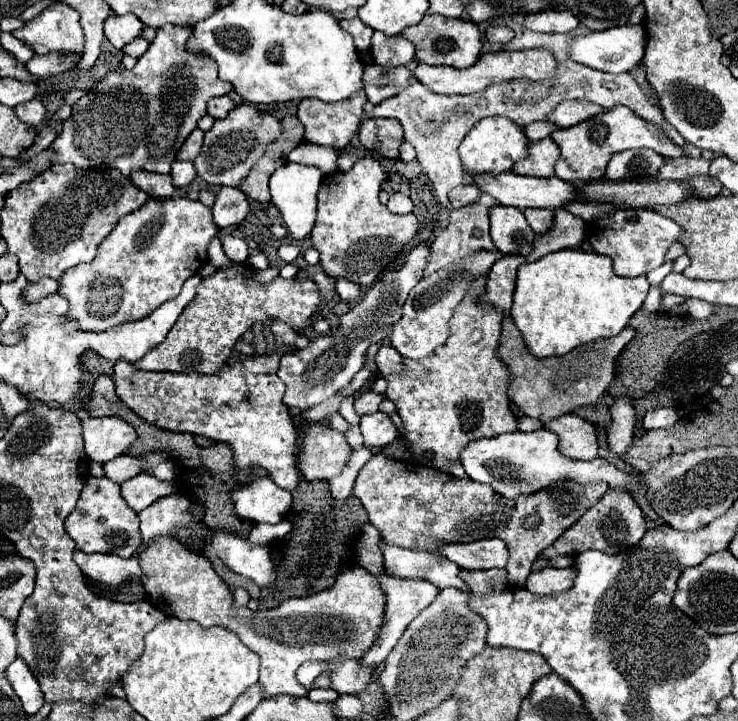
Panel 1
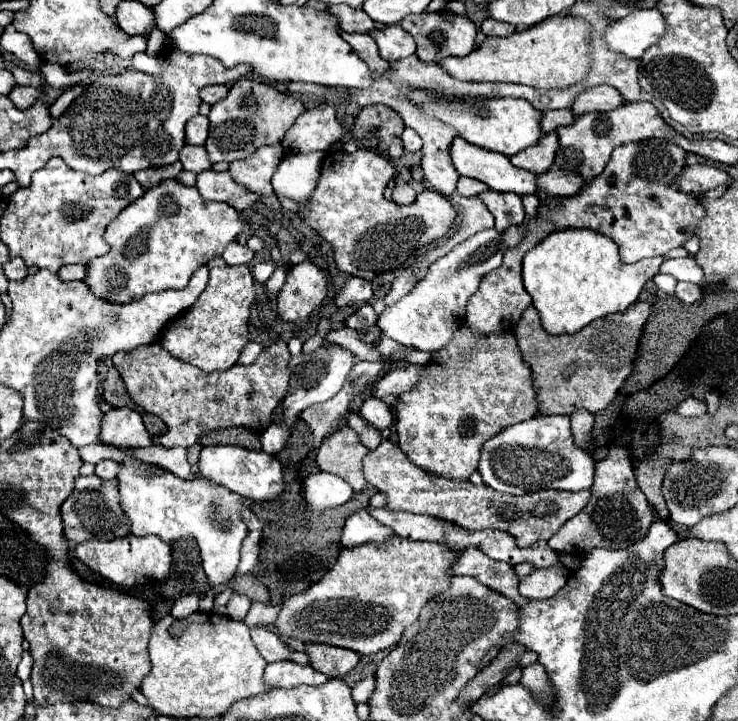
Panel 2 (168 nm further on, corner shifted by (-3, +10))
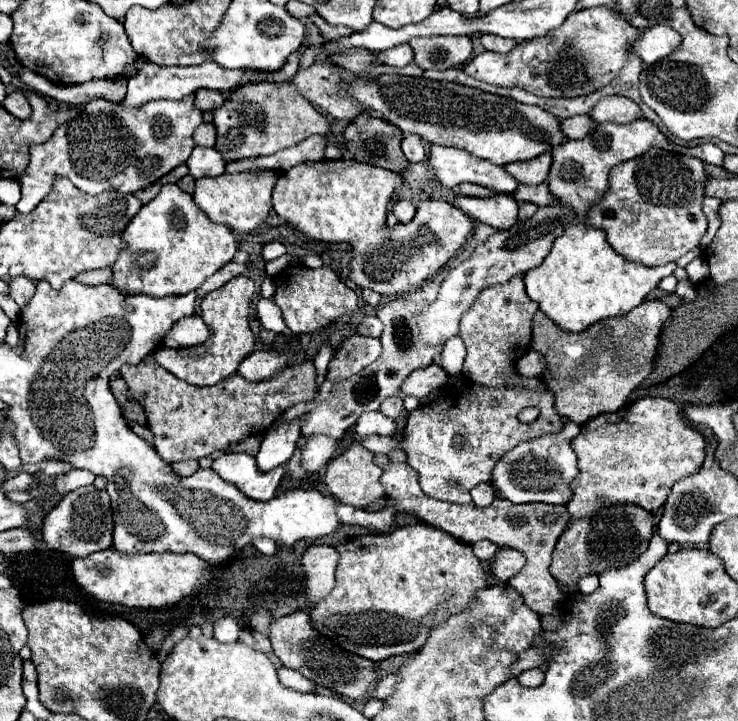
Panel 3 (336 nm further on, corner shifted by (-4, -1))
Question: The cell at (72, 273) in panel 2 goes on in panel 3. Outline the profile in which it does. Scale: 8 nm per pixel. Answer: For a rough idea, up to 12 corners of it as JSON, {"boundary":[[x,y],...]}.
{"boundary":[[110,268],[88,270],[76,276],[78,282],[94,284],[110,284],[112,270]]}

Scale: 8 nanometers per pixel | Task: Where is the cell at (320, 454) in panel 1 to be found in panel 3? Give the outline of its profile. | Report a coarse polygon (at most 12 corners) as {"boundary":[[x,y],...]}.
{"boundary":[[360,442],[326,466],[332,496],[366,508],[384,496],[382,468]]}

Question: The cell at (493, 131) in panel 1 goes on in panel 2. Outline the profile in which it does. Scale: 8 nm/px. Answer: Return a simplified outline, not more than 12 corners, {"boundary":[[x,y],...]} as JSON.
{"boundary":[[409,91],[477,147],[513,157],[541,137],[525,99]]}

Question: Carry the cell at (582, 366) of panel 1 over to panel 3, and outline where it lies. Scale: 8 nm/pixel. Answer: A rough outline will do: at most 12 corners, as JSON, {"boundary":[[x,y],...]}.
{"boundary":[[664,302],[564,332],[538,310],[530,348],[558,414],[620,410],[654,370]]}

